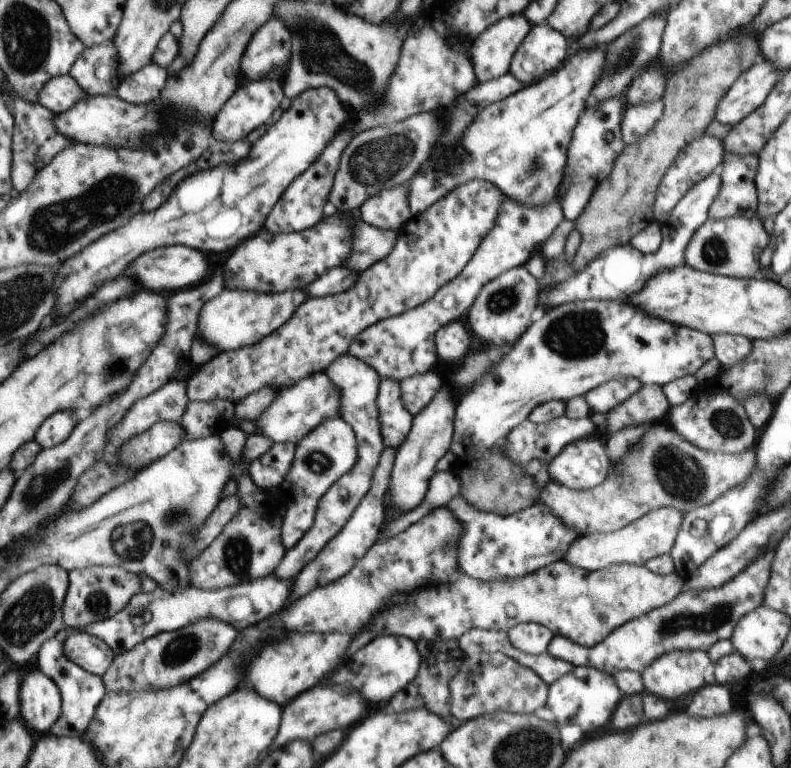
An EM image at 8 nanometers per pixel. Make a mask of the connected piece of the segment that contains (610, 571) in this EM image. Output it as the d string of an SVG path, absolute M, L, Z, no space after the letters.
M556 561L520 580L490 582L459 571L458 580L452 586L436 586L432 590L420 590L416 596L400 598L370 630L400 634L414 642L458 640L471 628L507 633L518 623L536 622L549 628L556 637L570 638L580 646L591 647L625 622L674 600L683 587L681 575L660 576L650 572L646 565L626 563L587 571L566 561Z

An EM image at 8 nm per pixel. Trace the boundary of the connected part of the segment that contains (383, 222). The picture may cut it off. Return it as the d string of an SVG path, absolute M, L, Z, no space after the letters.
M406 185L380 190L360 206L362 220L376 228L398 232L412 219L406 196Z

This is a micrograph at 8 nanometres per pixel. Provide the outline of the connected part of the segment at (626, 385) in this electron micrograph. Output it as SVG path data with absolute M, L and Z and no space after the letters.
M620 378L620 380L606 382L606 384L590 390L584 395L584 398L592 413L606 414L609 410L614 410L616 406L626 402L630 396L634 396L642 388L642 385L635 378Z

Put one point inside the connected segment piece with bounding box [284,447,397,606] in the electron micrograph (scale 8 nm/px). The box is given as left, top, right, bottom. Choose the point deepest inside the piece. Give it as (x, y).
(337, 558)

